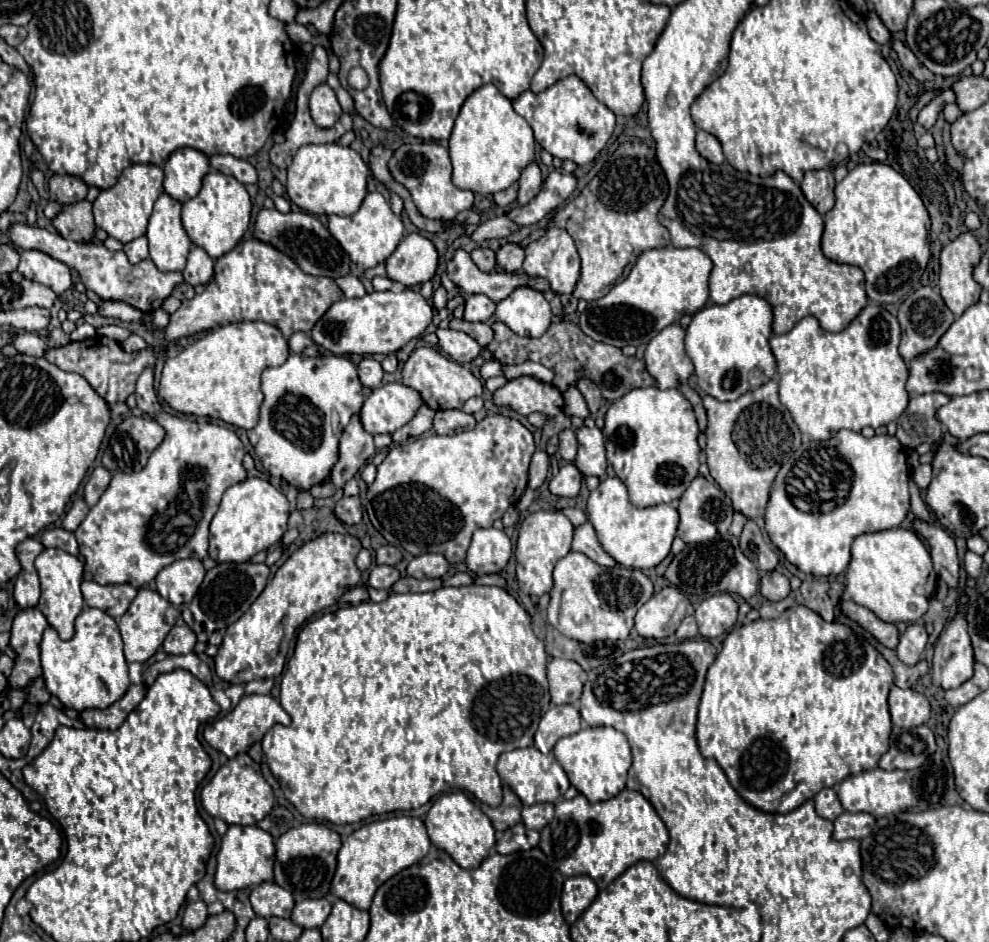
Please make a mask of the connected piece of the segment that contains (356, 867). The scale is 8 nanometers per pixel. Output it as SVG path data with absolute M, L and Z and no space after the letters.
M402 815L366 823L354 831L338 851L338 867L332 879L332 893L358 909L368 909L376 889L392 875L400 873L404 867L418 863L428 853L430 845L432 843L426 833L426 825L418 817Z

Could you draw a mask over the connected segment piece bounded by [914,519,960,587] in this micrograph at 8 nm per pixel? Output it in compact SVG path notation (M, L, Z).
M918 519L914 521L914 529L928 541L938 577L944 583L948 583L948 587L958 587L960 561L958 561L954 539L942 527L932 525L932 523L922 523Z

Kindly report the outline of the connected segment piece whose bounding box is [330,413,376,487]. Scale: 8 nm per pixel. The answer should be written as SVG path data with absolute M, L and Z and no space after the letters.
M356 413L340 439L340 463L332 469L330 481L336 487L344 487L346 481L350 481L374 455L374 437L362 427L360 413Z

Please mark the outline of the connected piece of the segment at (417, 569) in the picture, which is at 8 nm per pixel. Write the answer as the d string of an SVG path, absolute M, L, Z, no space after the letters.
M440 553L418 555L408 563L408 575L416 579L438 579L450 571L450 561Z

